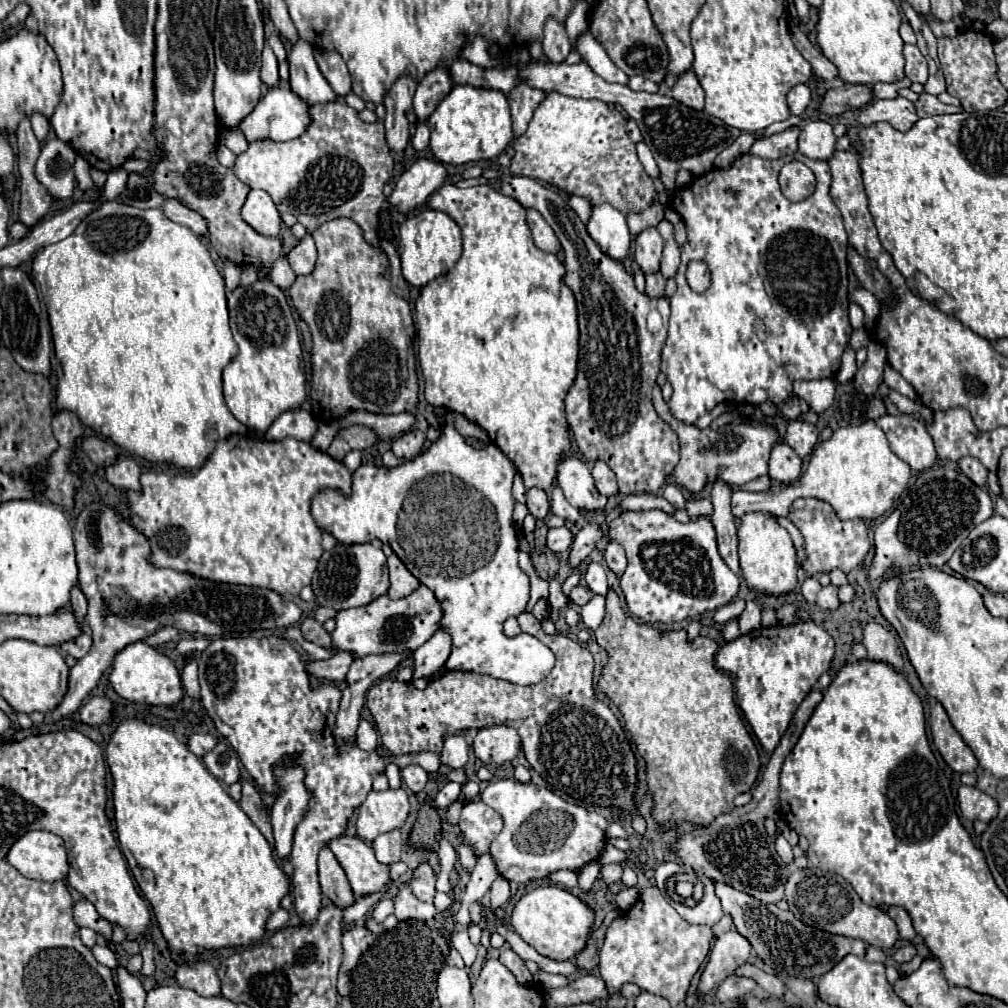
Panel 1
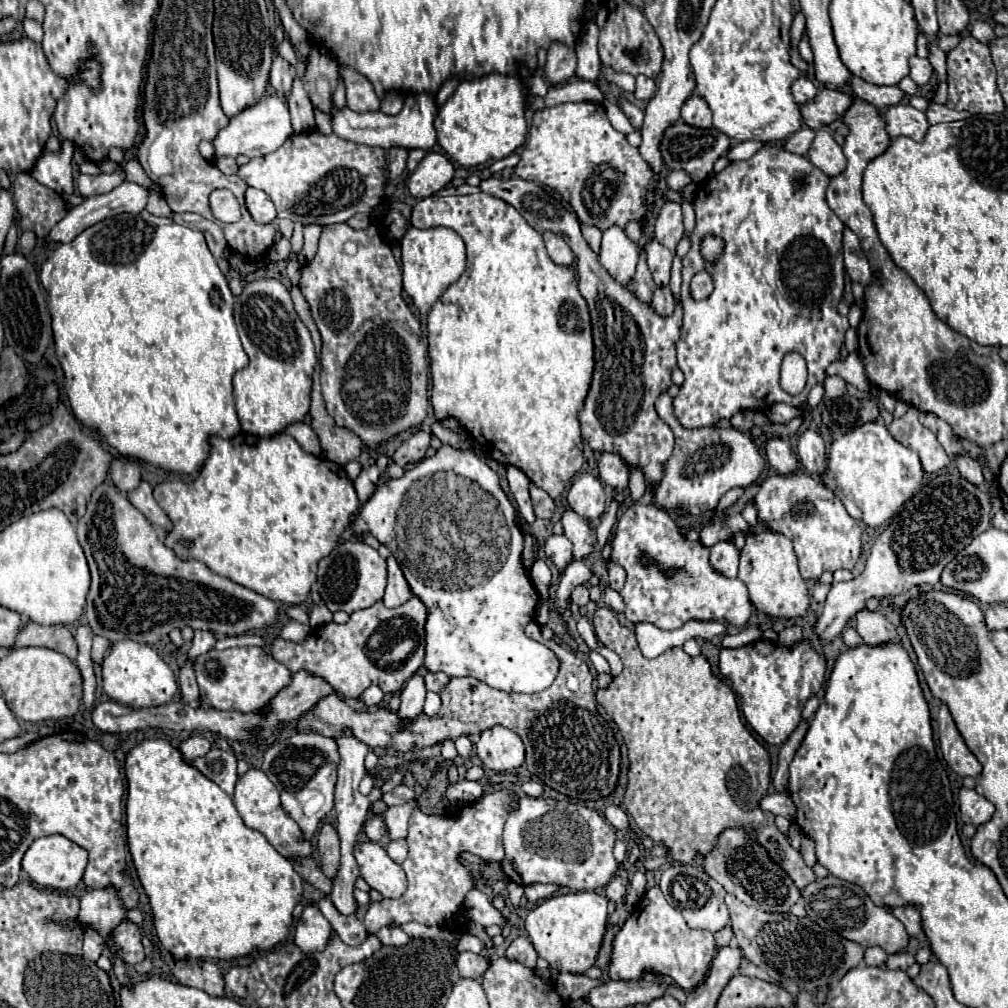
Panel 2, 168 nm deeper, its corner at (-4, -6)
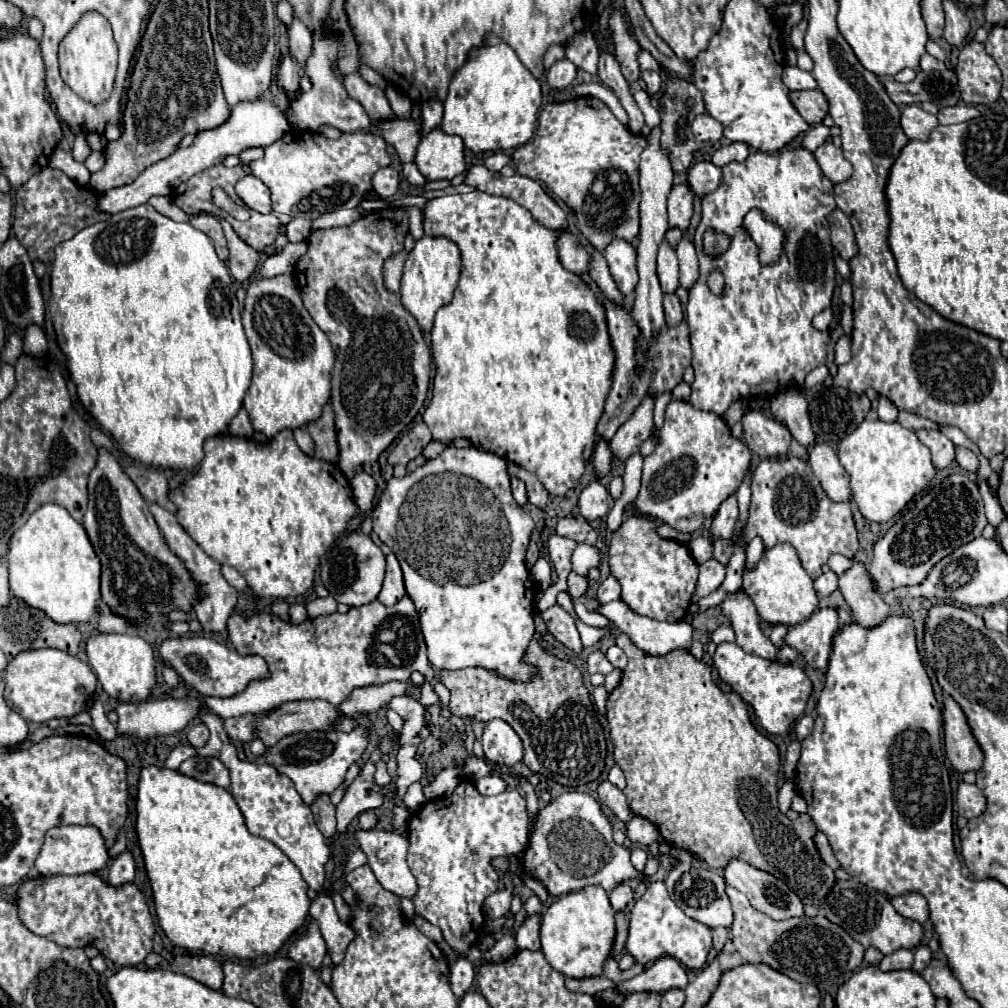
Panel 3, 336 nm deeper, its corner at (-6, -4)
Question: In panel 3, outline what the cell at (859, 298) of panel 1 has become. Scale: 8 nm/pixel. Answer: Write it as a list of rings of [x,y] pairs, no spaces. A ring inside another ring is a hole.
[[[831,308],[825,309],[823,312],[814,317],[813,326],[819,331],[826,331],[835,315]]]

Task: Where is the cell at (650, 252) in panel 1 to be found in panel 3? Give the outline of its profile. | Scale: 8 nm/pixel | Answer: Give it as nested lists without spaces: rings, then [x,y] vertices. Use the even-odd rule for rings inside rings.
[[[662,242],[658,248],[656,272],[658,272],[662,292],[674,294],[680,286],[680,282],[678,282],[678,258],[676,258],[676,250],[668,242]]]

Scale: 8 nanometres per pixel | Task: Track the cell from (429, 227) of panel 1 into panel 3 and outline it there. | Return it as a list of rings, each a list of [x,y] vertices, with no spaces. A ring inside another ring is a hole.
[[[424,236],[422,240],[416,242],[414,250],[410,252],[404,264],[400,296],[402,296],[404,308],[418,320],[424,334],[432,330],[436,310],[452,302],[452,294],[458,284],[458,278],[460,278],[460,250],[452,240]]]

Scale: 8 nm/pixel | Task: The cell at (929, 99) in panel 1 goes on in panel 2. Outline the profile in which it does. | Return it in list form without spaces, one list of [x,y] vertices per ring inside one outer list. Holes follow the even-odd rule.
[[[930,102],[928,110],[926,110],[926,118],[930,124],[940,124],[940,122],[954,122],[954,120],[964,120],[968,118],[968,112],[958,112],[958,110],[950,110],[942,104],[934,104]]]

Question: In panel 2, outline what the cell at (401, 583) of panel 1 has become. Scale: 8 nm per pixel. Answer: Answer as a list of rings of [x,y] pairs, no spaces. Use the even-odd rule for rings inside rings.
[[[394,556],[388,558],[388,586],[386,586],[386,594],[382,598],[384,606],[388,608],[398,608],[402,606],[406,600],[410,600],[414,594],[398,566],[398,562],[394,560]]]

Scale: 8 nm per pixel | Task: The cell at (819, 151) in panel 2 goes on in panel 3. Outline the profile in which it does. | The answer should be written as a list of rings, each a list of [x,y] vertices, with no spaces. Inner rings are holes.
[[[824,142],[816,152],[814,152],[820,170],[832,184],[846,182],[852,176],[852,164],[844,158],[842,150],[836,148],[832,142]]]

